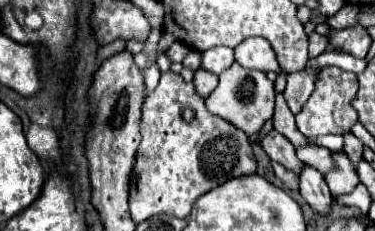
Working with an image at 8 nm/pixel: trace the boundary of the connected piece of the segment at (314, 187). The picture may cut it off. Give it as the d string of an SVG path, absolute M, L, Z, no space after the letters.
M302 165L302 171L300 171L300 193L312 205L314 211L318 211L318 213L328 213L330 211L332 197L330 197L328 185L324 181L324 175L320 171L316 171L314 167Z

